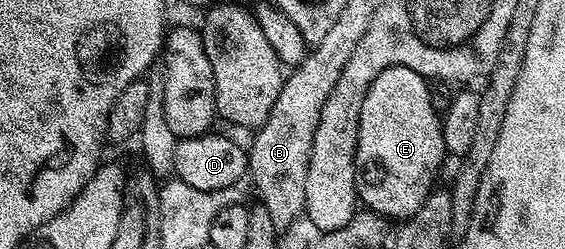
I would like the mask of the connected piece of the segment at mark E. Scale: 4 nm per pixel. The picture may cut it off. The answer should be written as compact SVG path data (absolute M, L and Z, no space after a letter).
M391 66L378 72L366 92L366 100L362 100L356 149L356 192L359 201L367 209L385 220L403 220L418 212L418 208L422 208L422 204L437 185L436 173L439 172L444 158L446 159L440 127L442 118L438 110L436 114L436 106L432 103L428 86L429 79L423 78L409 66Z

